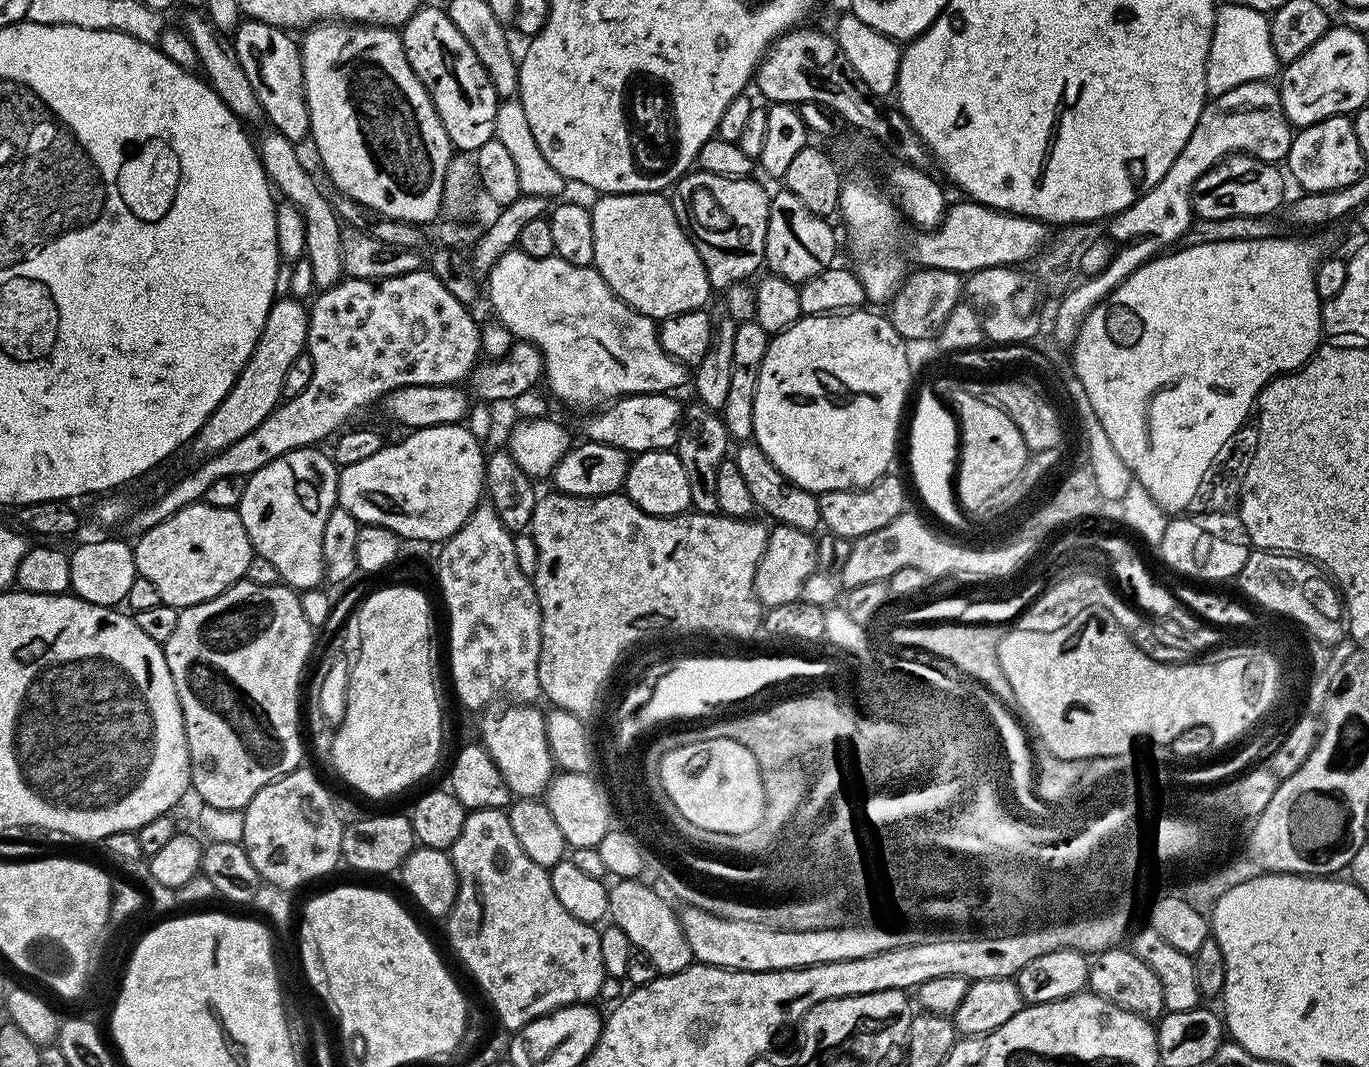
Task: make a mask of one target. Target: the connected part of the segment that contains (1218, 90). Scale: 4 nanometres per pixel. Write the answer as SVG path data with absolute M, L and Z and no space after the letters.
M1239 2L1221 3L1217 7L1210 52L1206 58L1206 90L1209 97L1215 98L1243 84L1255 80L1267 81L1277 75L1278 61L1272 49L1269 23L1265 13L1242 6Z

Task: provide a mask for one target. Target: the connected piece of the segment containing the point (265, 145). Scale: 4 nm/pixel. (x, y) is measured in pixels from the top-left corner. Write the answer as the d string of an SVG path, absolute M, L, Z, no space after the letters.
M271 134L258 144L260 163L269 181L278 189L279 195L298 206L302 218L306 222L306 246L304 247L307 260L313 270L313 282L317 289L332 288L339 284L345 275L342 262L342 222L336 211L332 209L329 197L314 184L309 173L304 171L295 154L295 143L279 134Z

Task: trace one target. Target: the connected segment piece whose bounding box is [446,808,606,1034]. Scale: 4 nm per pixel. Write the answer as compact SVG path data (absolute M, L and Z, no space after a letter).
M477 808L464 818L462 834L450 849L456 871L458 891L456 905L446 917L448 940L456 956L488 995L496 1016L507 1031L516 1034L527 1024L535 1024L540 1016L548 1016L560 1008L588 1004L600 995L606 979L602 962L600 933L586 922L578 922L558 902L554 886L550 886L549 869L526 858L526 850L518 846L514 830L510 830L507 811L499 808Z

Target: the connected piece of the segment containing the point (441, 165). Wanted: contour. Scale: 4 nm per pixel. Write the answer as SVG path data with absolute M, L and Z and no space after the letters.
M356 26L353 29L348 40L344 40L340 44L345 56L336 56L335 50L328 48L324 52L325 64L309 63L306 68L306 76L310 81L310 87L306 92L308 123L310 135L317 143L318 152L321 155L322 168L328 173L330 183L335 186L338 192L342 192L345 196L359 202L369 213L377 212L378 215L385 216L388 220L401 220L404 224L428 224L433 219L432 224L441 215L443 182L446 178L447 164L454 153L452 143L448 141L448 135L438 118L430 94L422 86L422 82L414 74L414 70L406 58L401 33L388 26Z

